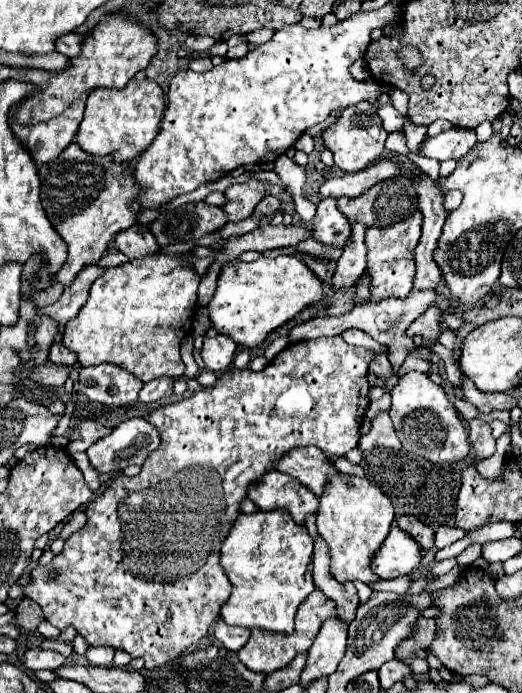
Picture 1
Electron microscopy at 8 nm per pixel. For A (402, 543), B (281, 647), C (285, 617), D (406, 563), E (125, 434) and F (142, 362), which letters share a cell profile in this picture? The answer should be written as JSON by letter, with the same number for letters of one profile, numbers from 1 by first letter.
{"A":1,"B":2,"C":3,"D":1,"E":4,"F":5}

